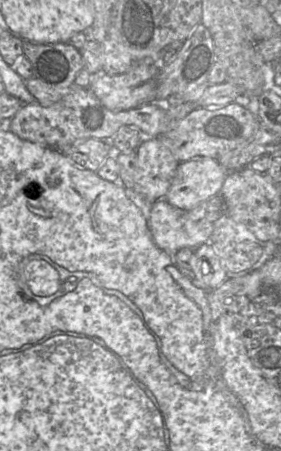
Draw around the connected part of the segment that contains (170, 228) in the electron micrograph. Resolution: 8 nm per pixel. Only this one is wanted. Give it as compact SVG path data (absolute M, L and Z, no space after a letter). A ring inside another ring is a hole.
M165 198L152 204L149 229L158 248L174 254L181 248L197 248L209 242L215 229L214 225L205 225L199 231L188 234L183 225L184 213L172 206Z

